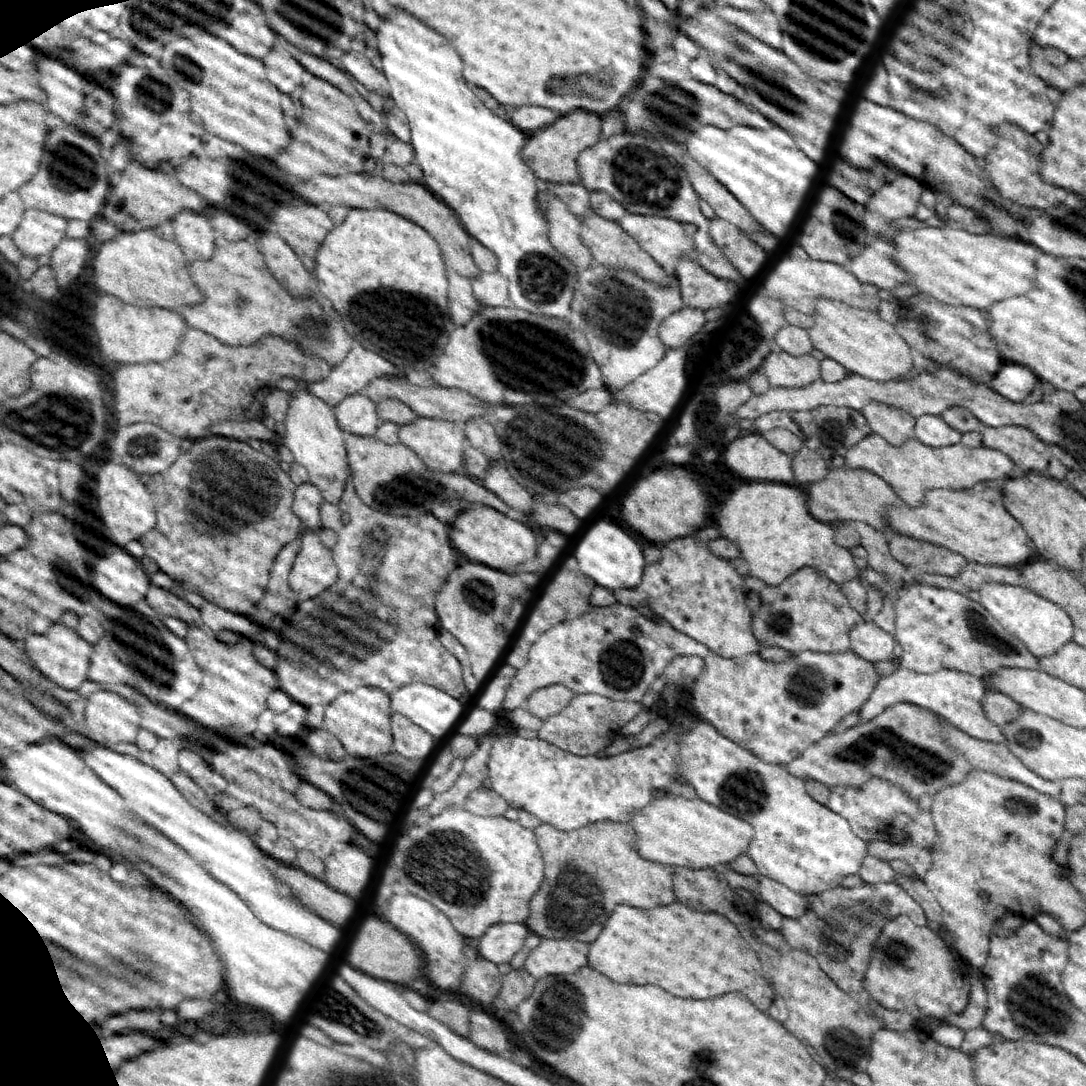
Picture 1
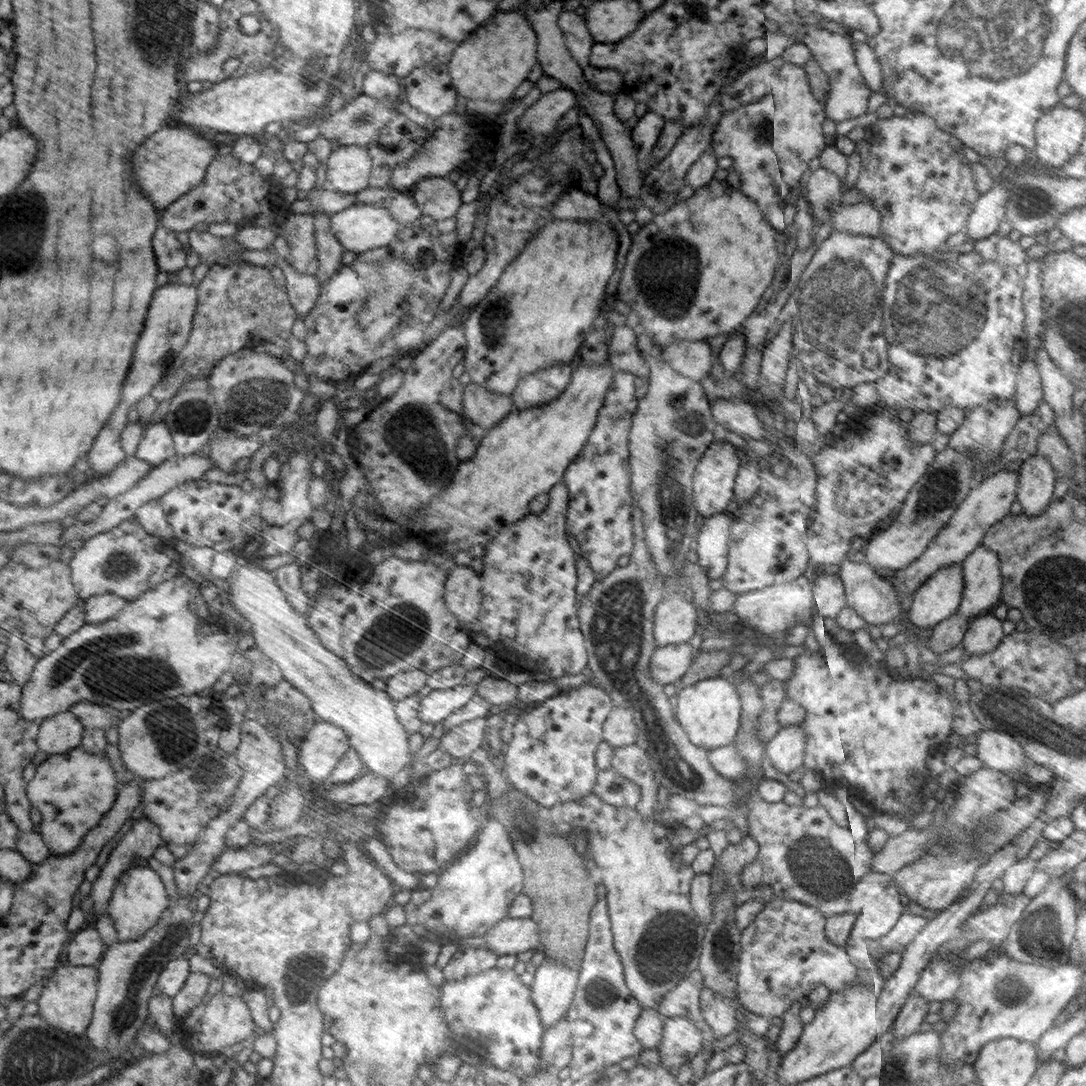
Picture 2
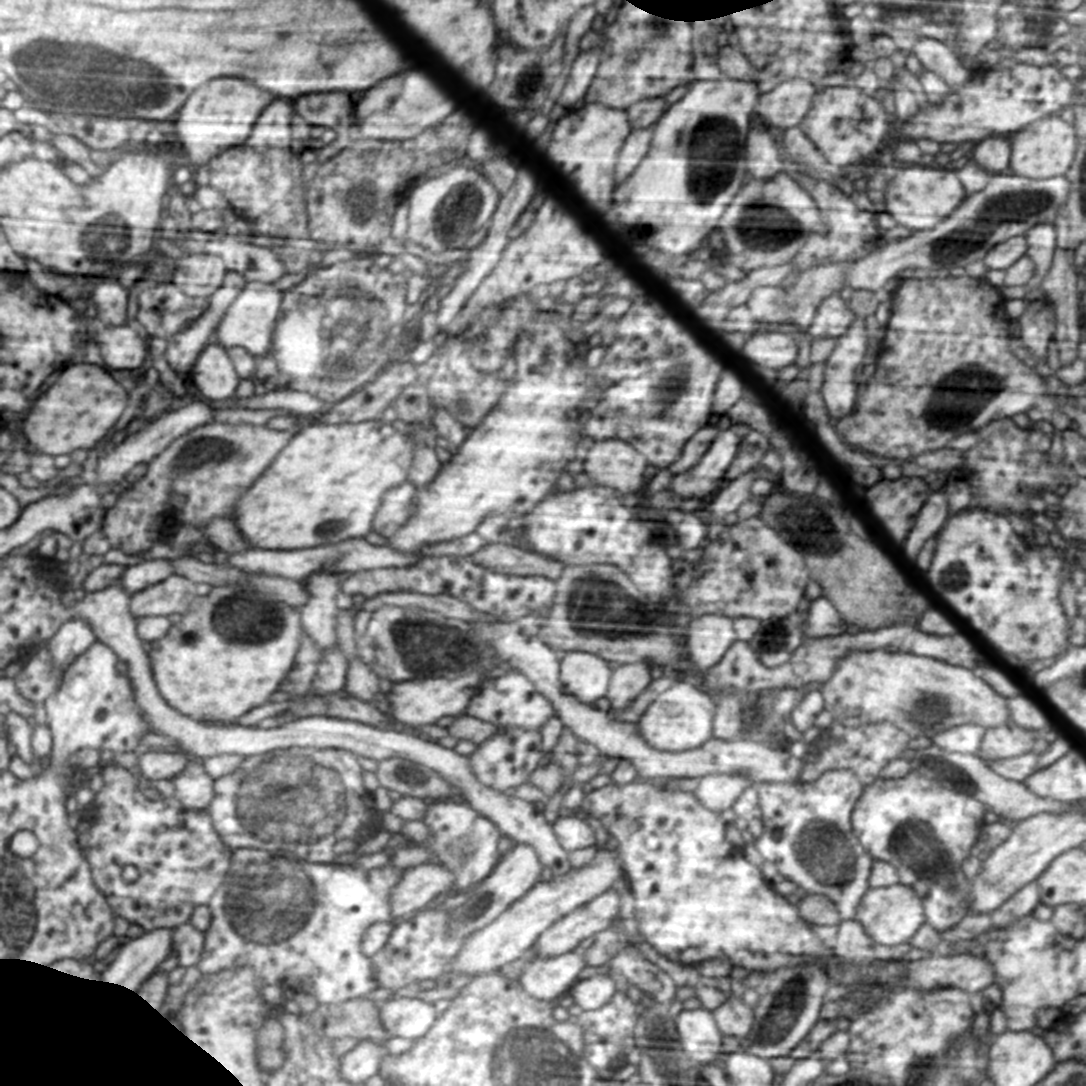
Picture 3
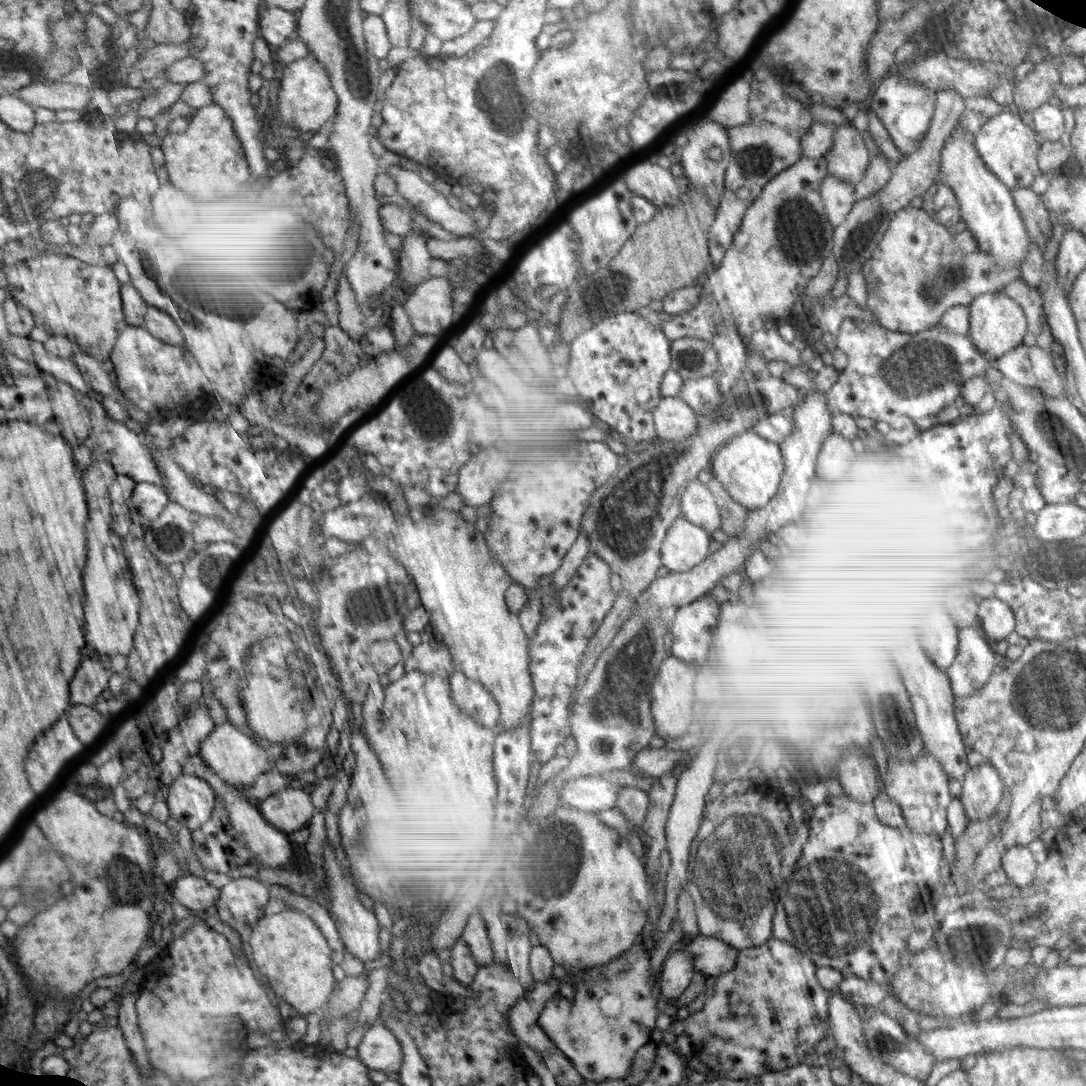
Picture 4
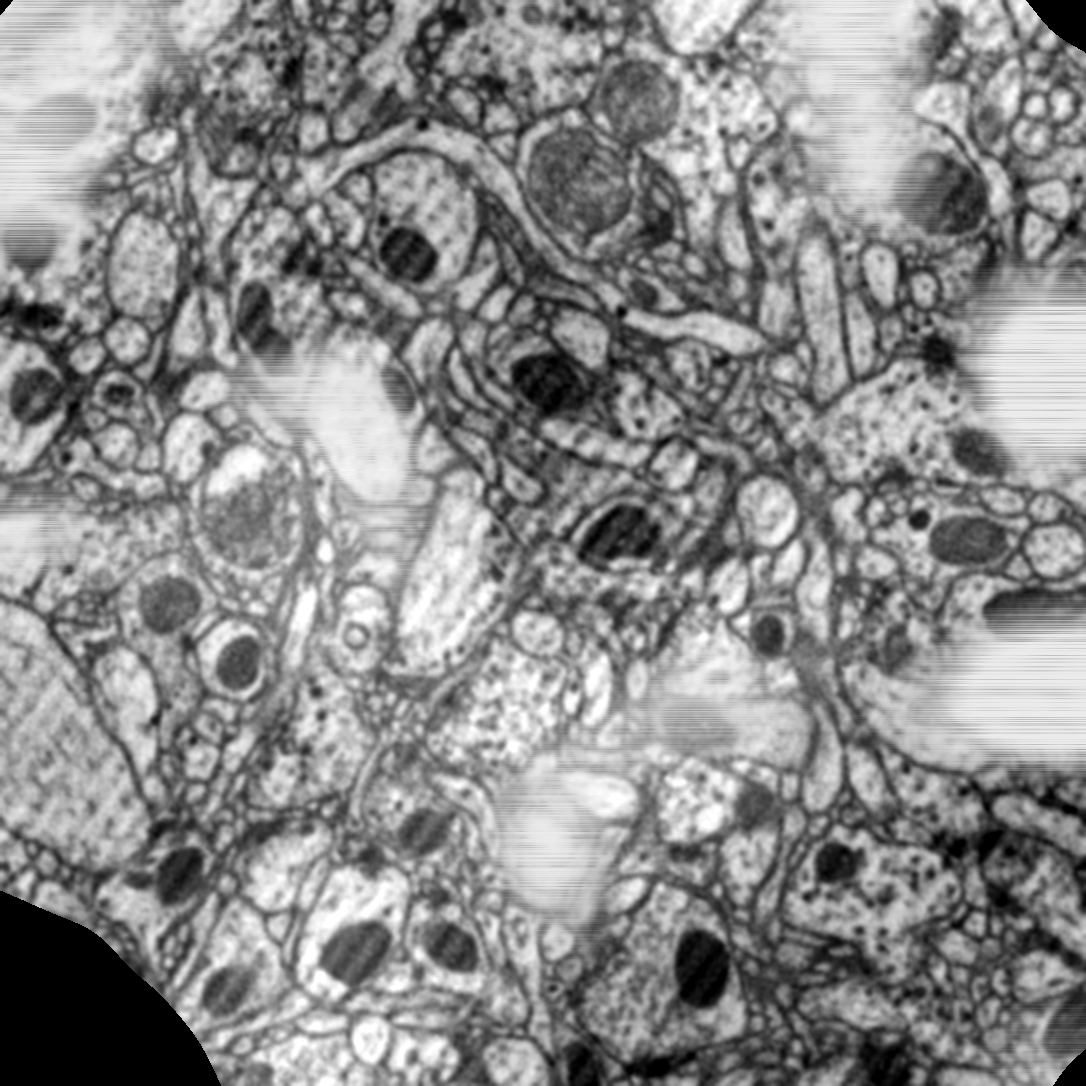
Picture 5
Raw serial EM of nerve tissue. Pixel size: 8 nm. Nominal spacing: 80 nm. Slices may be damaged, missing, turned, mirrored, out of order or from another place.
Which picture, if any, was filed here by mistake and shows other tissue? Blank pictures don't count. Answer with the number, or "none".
1

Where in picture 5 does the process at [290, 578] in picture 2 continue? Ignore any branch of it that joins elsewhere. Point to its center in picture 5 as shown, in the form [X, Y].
[469, 793]

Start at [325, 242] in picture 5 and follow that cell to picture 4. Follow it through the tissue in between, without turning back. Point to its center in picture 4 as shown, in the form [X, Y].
[474, 933]

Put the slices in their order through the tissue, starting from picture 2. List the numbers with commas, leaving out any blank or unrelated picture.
2, 4, 3, 5

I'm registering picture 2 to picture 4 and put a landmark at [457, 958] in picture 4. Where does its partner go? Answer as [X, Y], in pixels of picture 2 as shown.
[642, 131]

